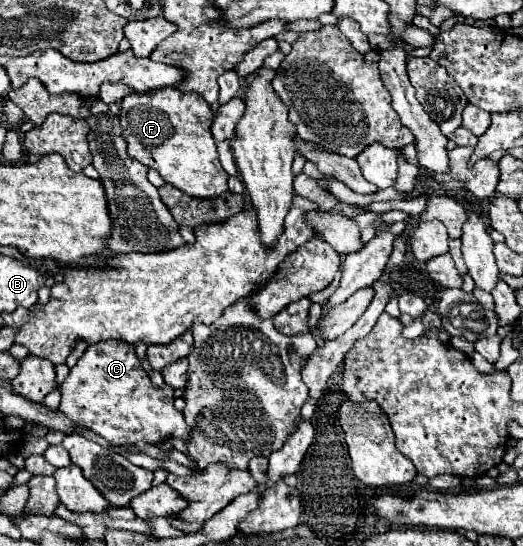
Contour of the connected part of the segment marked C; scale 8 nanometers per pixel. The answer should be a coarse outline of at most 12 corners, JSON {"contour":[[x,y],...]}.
{"contour":[[90,345],[60,411],[114,445],[188,439],[134,347]]}

